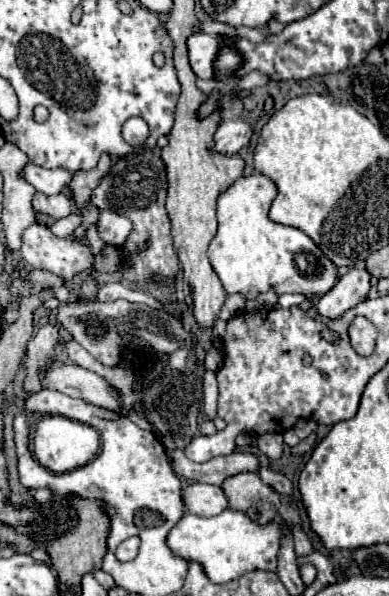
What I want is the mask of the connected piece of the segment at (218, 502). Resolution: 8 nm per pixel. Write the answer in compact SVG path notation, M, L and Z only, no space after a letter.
M189 484L183 490L183 504L189 514L217 516L227 510L227 496L221 486L211 484Z

